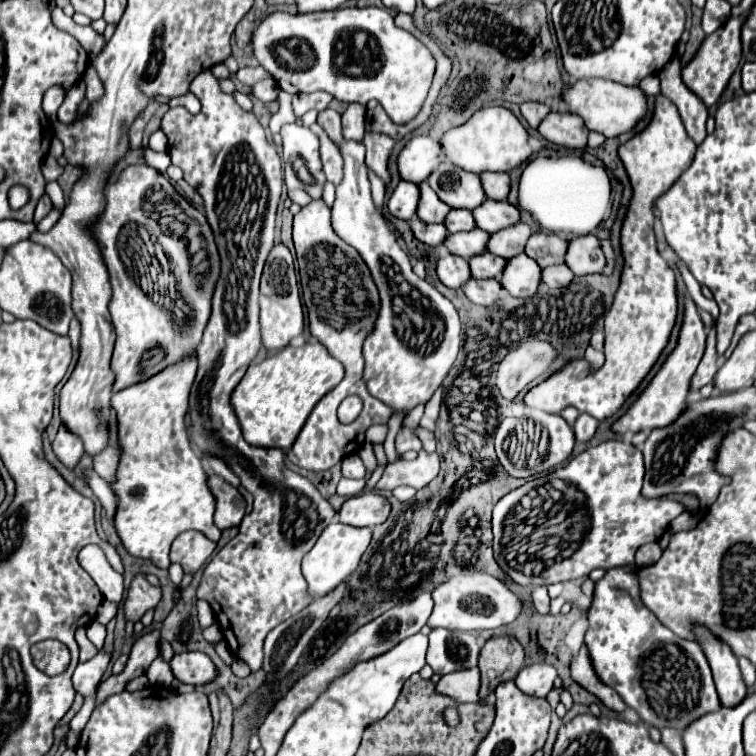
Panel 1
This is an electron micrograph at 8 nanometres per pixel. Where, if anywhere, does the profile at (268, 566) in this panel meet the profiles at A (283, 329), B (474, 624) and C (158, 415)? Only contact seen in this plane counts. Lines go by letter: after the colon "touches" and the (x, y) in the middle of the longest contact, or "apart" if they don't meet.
A: touches (258, 296)
B: apart
C: touches (192, 383)

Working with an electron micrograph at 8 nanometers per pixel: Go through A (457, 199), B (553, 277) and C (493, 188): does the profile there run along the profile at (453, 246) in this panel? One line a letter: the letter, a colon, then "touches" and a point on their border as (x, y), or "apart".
A: apart
B: apart
C: apart

